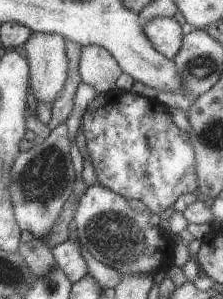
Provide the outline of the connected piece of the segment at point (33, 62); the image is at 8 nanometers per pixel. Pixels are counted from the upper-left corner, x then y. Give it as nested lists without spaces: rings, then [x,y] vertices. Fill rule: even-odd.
[[[34,32],[24,47],[31,68],[31,88],[38,102],[53,105],[68,81],[66,38],[52,33]]]

